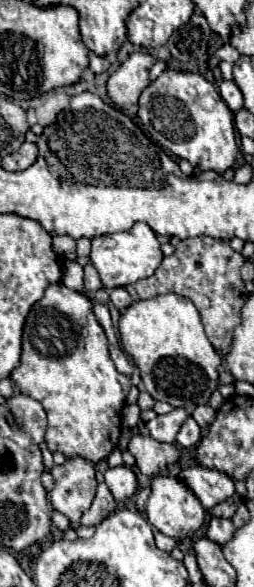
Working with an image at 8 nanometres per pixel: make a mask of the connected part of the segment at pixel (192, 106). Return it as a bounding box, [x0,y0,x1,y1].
[138,69,238,173]

